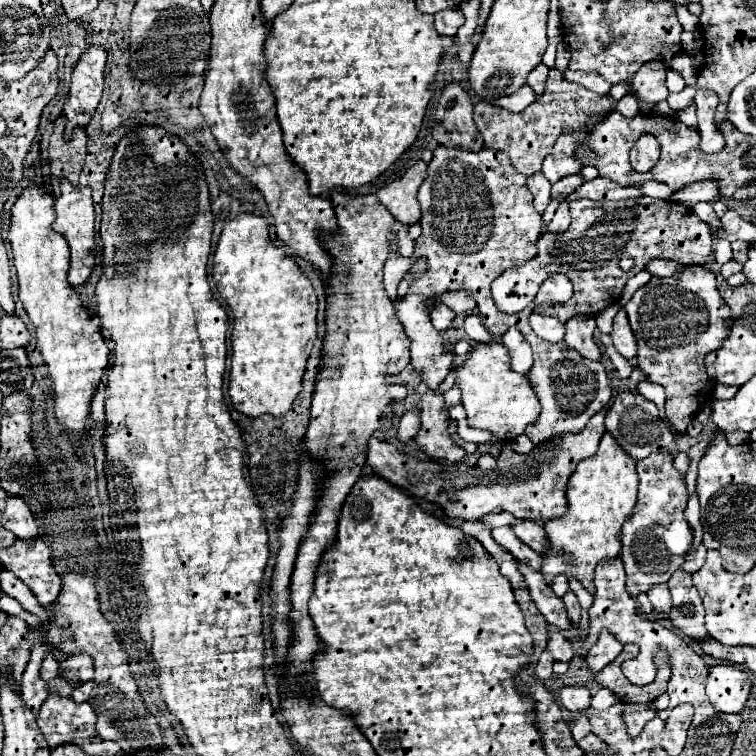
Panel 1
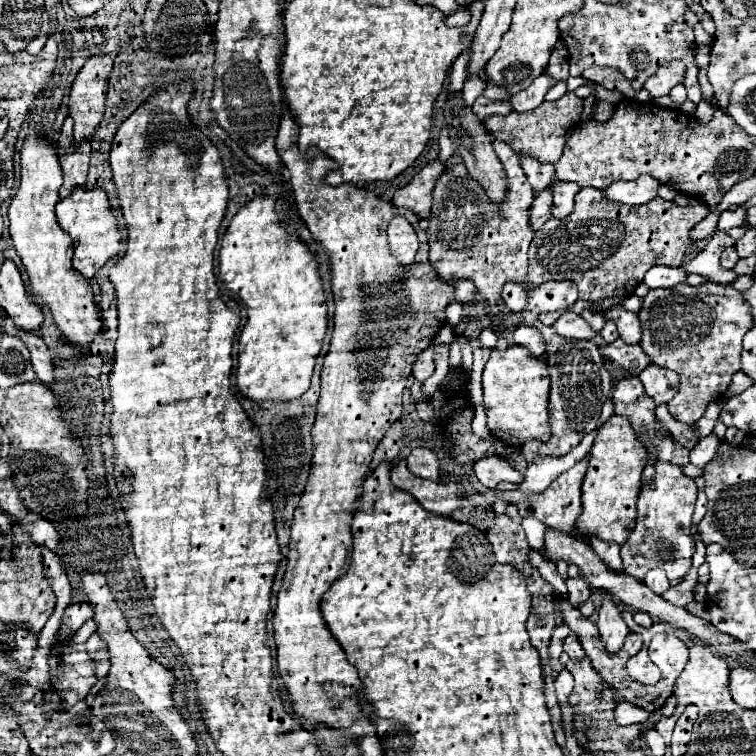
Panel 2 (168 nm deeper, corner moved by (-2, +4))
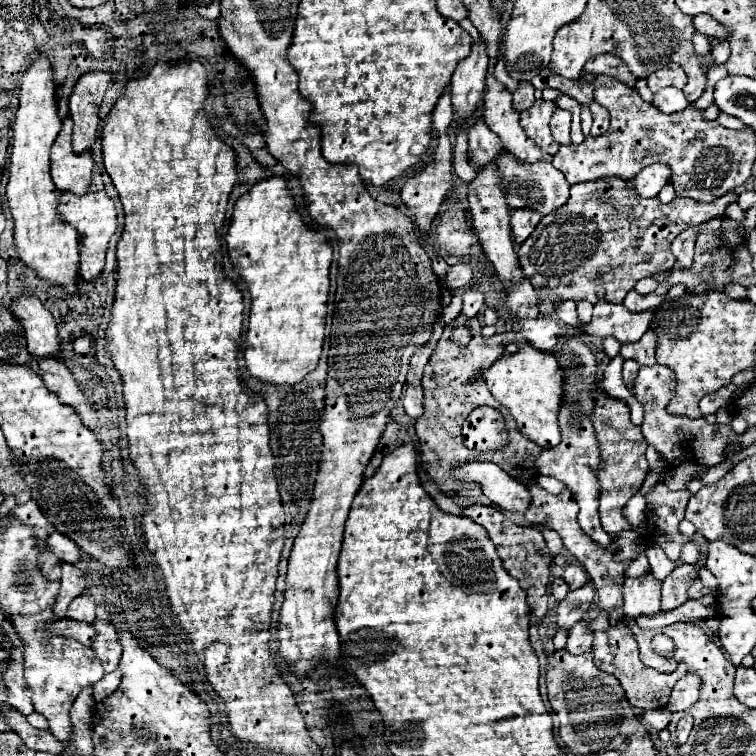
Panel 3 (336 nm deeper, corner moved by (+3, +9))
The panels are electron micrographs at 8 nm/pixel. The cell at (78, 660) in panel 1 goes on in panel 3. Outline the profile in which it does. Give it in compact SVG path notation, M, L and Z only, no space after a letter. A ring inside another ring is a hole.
M94 621L92 623L96 629L96 641L94 641L94 651L98 659L104 665L104 671L114 671L120 663L122 655L122 645L118 641L116 627L110 621Z

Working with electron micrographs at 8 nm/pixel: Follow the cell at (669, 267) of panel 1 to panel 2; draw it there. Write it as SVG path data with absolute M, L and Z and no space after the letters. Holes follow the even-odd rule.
M717 230L709 238L709 244L705 246L705 250L701 250L693 260L685 262L681 268L687 274L699 274L699 276L705 276L705 278L719 282L719 284L731 284L735 280L735 272L721 268L719 254L723 252L723 248L733 246L733 244L735 244L735 240L727 232Z

